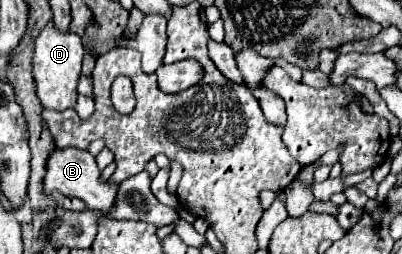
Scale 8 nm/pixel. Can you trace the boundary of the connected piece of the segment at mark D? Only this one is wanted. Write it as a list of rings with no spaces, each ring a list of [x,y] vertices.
[[[47,23],[45,29],[35,39],[35,57],[33,57],[33,77],[37,83],[37,97],[43,107],[63,111],[77,105],[77,83],[81,77],[81,61],[85,49],[81,37],[75,33],[61,33]]]

